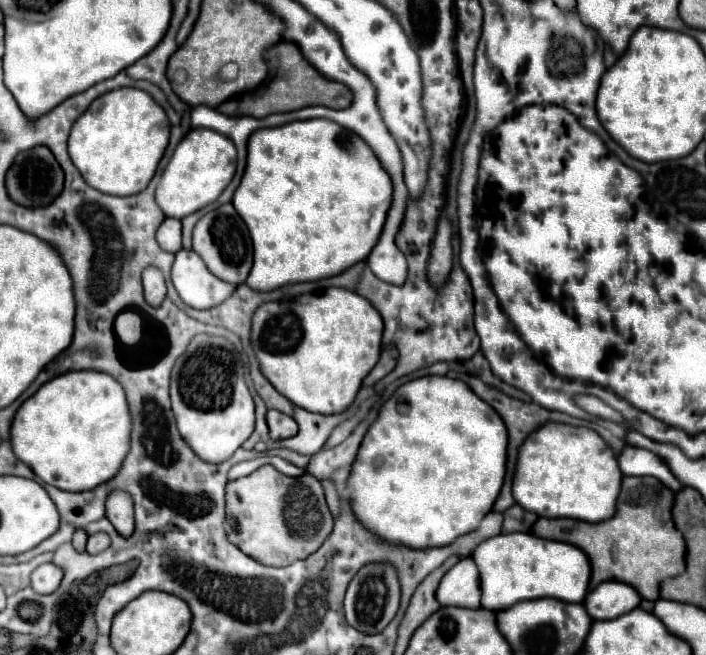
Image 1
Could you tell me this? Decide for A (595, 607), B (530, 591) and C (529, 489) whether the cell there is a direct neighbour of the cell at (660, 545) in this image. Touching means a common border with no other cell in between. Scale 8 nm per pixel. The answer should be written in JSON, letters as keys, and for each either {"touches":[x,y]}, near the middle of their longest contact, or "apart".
{"A":{"touches":[634,588]},"B":{"touches":[573,545]},"C":{"touches":[590,521]}}

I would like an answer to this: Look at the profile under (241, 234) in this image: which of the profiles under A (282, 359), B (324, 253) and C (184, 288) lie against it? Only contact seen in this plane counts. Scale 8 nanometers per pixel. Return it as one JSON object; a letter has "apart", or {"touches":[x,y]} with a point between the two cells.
{"A":"apart","B":{"touches":[249,235]},"C":{"touches":[211,271]}}

